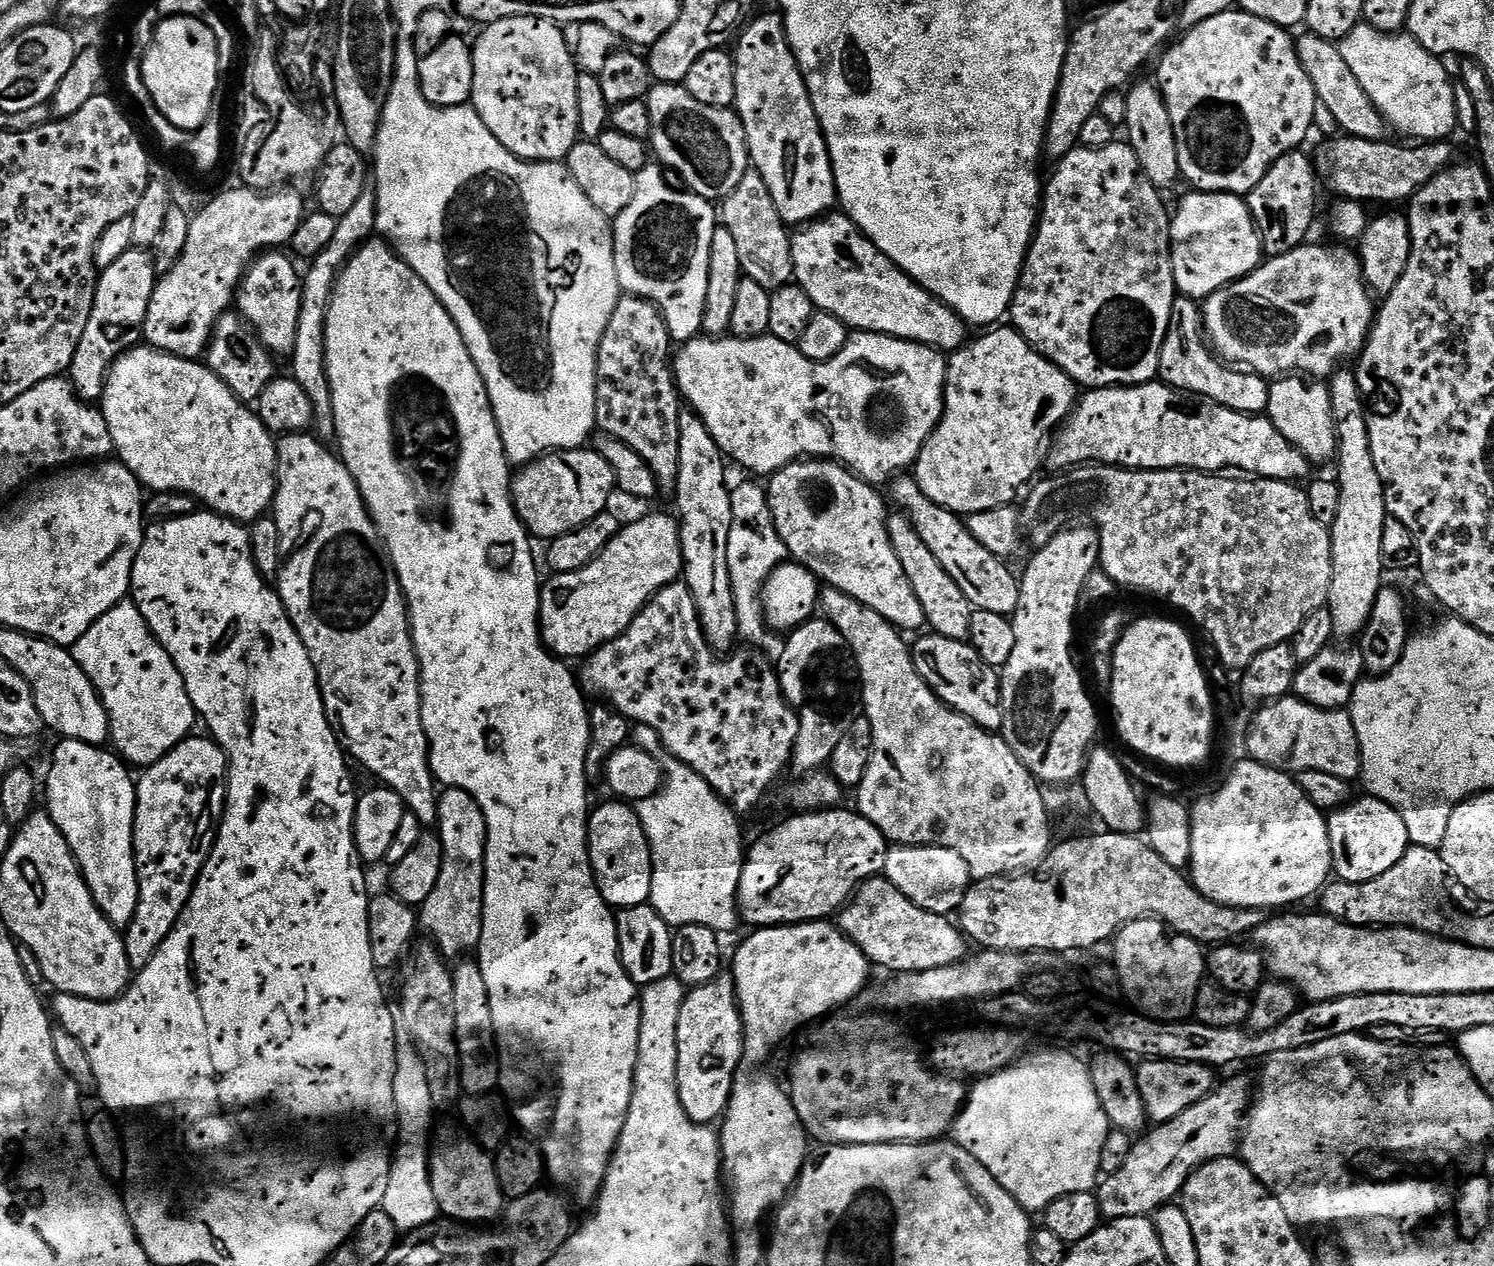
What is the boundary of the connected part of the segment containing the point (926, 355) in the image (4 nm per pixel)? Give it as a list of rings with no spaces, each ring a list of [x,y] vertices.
[[[859,330],[853,331],[851,335],[849,335],[848,341],[846,341],[842,346],[842,350],[839,352],[839,354],[834,358],[823,361],[823,363],[817,367],[820,369],[817,370],[816,376],[812,376],[810,369],[804,368],[808,366],[806,366],[804,356],[800,352],[797,345],[782,342],[770,334],[766,336],[759,336],[758,338],[746,338],[745,340],[743,340],[741,336],[733,336],[731,334],[725,335],[723,338],[697,338],[695,340],[687,341],[687,343],[685,343],[681,348],[684,349],[682,349],[681,352],[679,349],[674,356],[674,375],[676,378],[676,386],[680,389],[681,397],[683,397],[683,399],[686,401],[687,407],[702,418],[702,422],[706,428],[710,430],[712,437],[718,442],[720,451],[724,453],[725,457],[727,457],[729,461],[737,460],[737,462],[740,463],[746,471],[753,472],[753,474],[756,476],[764,476],[763,478],[771,477],[773,472],[777,472],[777,470],[780,468],[785,468],[788,464],[793,464],[796,460],[803,460],[805,458],[835,458],[837,461],[839,461],[839,463],[843,464],[845,468],[855,472],[860,479],[865,480],[865,482],[868,484],[880,486],[880,483],[882,483],[883,480],[885,480],[885,482],[891,481],[897,474],[903,473],[905,470],[911,469],[913,465],[915,465],[917,458],[920,457],[921,450],[924,448],[925,442],[930,438],[932,431],[938,426],[938,422],[944,413],[944,379],[948,373],[948,361],[946,359],[945,353],[935,348],[930,348],[926,344],[915,344],[913,340],[900,340],[897,336],[884,336],[880,332],[861,332]]]

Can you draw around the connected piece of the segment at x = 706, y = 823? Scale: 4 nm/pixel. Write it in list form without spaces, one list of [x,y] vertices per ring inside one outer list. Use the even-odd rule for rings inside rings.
[[[665,755],[662,760],[663,784],[660,791],[645,797],[635,805],[636,816],[648,839],[652,851],[652,881],[648,899],[652,908],[673,929],[687,924],[706,926],[718,934],[732,932],[738,925],[736,888],[740,885],[746,844],[740,841],[740,824],[737,813],[717,795],[704,779],[690,766]]]

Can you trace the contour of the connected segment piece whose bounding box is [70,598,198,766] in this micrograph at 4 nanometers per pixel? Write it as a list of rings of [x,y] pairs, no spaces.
[[[125,598],[115,604],[110,611],[102,614],[76,644],[71,645],[72,657],[90,678],[90,682],[100,694],[110,721],[110,744],[129,765],[147,766],[156,764],[171,748],[177,748],[183,740],[189,739],[191,730],[198,724],[196,707],[190,702],[182,674],[170,658],[167,650],[150,630],[146,618],[131,599]]]

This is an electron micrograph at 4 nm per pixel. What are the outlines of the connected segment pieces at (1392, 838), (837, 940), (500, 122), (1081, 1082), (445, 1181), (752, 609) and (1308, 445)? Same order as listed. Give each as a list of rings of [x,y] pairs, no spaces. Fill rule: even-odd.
[[[1361,796],[1361,800],[1349,799],[1347,804],[1335,812],[1327,813],[1332,870],[1335,879],[1345,884],[1370,882],[1370,878],[1386,874],[1386,870],[1398,863],[1410,847],[1402,814],[1376,796]]]
[[[828,920],[756,928],[753,933],[741,942],[730,968],[744,1023],[745,1069],[762,1067],[772,1048],[803,1024],[815,1025],[850,1003],[863,990],[870,971],[866,954]]]
[[[503,16],[487,25],[472,48],[474,62],[474,86],[471,107],[482,118],[486,130],[502,142],[510,154],[519,160],[533,162],[564,162],[570,150],[581,139],[578,126],[578,60],[568,49],[565,29],[554,20],[543,20],[537,16]]]
[[[1044,1052],[1040,1056],[1040,1068],[1034,1069],[1033,1072],[1016,1071],[1005,1070],[977,1079],[973,1083],[976,1085],[967,1093],[966,1103],[961,1107],[960,1114],[956,1117],[956,1123],[950,1129],[950,1136],[955,1144],[962,1146],[962,1150],[966,1150],[979,1164],[986,1166],[986,1170],[990,1170],[990,1174],[998,1182],[998,1186],[1002,1186],[1002,1190],[1009,1192],[1024,1207],[1025,1212],[1040,1214],[1050,1206],[1050,1202],[1062,1198],[1062,1194],[1090,1192],[1097,1187],[1098,1177],[1101,1175],[1102,1142],[1106,1142],[1110,1125],[1106,1118],[1106,1110],[1102,1110],[1102,1102],[1098,1102],[1098,1094],[1094,1094],[1094,1082],[1090,1082],[1088,1064],[1080,1061],[1074,1053]]]
[[[444,1132],[435,1137],[428,1157],[430,1186],[441,1213],[449,1221],[465,1226],[488,1226],[491,1220],[499,1221],[506,1208],[506,1197],[496,1173],[496,1161],[488,1156],[468,1136]]]
[[[740,484],[731,489],[730,498],[730,534],[726,538],[726,562],[724,567],[728,583],[732,585],[732,597],[736,607],[736,617],[738,618],[738,636],[742,641],[745,640],[749,649],[755,650],[769,661],[779,661],[782,650],[784,649],[785,637],[777,634],[769,628],[768,621],[764,618],[762,611],[762,593],[764,584],[768,576],[779,564],[785,563],[789,559],[788,548],[782,542],[778,530],[774,526],[772,511],[768,505],[768,494],[763,487],[756,484]]]
[[[1296,374],[1277,379],[1268,390],[1266,415],[1282,438],[1302,450],[1304,457],[1313,465],[1335,461],[1336,419],[1332,417],[1332,399],[1327,383],[1313,382]]]

